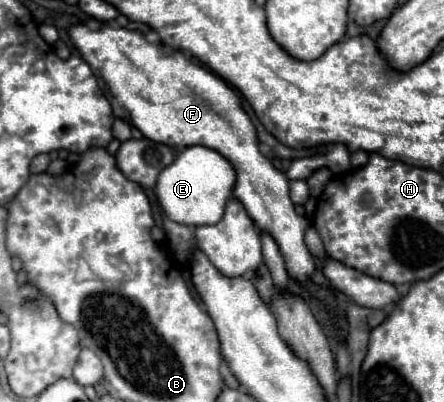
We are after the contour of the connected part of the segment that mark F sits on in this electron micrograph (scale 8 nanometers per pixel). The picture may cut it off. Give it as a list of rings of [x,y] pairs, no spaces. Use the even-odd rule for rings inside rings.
[[[102,23],[100,29],[88,29],[86,25],[72,25],[68,29],[70,39],[74,47],[80,51],[80,55],[94,67],[92,71],[100,79],[102,91],[106,91],[106,97],[110,99],[112,111],[118,119],[130,123],[132,127],[140,129],[140,133],[154,141],[164,143],[168,147],[192,147],[202,145],[208,149],[218,151],[236,171],[236,183],[232,189],[232,195],[246,207],[246,213],[254,221],[254,225],[260,229],[260,233],[268,233],[274,237],[290,279],[296,279],[298,283],[308,283],[314,273],[314,259],[304,243],[304,231],[308,227],[308,219],[304,215],[298,215],[294,209],[294,203],[288,197],[288,179],[282,171],[278,171],[262,153],[256,149],[258,137],[256,127],[252,125],[248,113],[242,109],[242,103],[238,95],[214,73],[204,69],[202,65],[192,63],[182,51],[166,53],[160,43],[150,43],[140,31],[126,29],[126,27],[110,27],[108,23]]]

